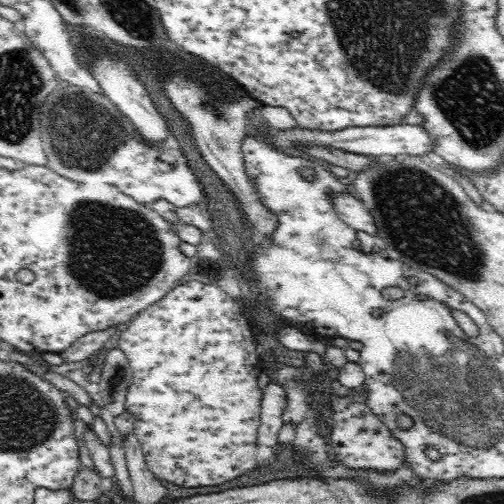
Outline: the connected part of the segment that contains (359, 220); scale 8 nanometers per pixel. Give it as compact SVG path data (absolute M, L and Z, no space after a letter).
M334 193L331 196L331 205L339 216L340 221L343 221L352 230L363 230L372 235L375 234L376 219L370 216L370 213L363 208L361 202L354 194Z

